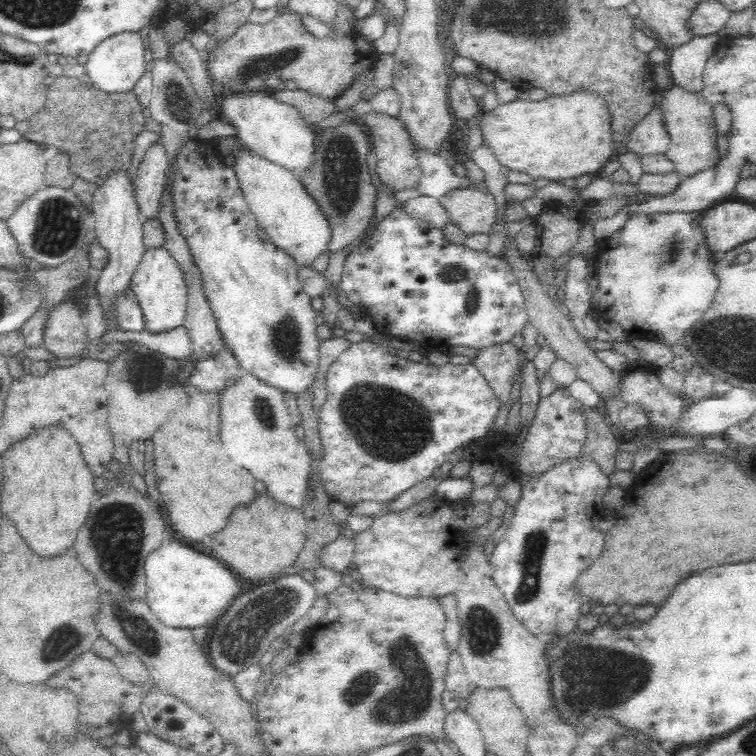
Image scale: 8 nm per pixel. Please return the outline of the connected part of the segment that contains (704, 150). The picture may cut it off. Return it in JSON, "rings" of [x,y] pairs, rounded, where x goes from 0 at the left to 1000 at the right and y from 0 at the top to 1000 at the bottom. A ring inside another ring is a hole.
{"rings":[[[889,111],[873,132],[873,156],[884,179],[885,193],[878,206],[890,216],[890,224],[903,235],[917,233],[934,222],[944,221],[950,212],[947,194],[948,169],[944,161],[942,139],[927,124],[917,124]]]}

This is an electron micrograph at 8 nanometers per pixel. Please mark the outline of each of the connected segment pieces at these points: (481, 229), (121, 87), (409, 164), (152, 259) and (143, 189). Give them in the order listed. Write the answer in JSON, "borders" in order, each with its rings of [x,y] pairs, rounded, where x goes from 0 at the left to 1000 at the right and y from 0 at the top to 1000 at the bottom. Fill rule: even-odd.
{"borders":[[[[630,241],[627,249],[601,249],[583,259],[581,266],[591,278],[594,292],[615,311],[643,310],[651,296],[659,294],[653,258],[643,251],[642,242]]],[[[164,42],[132,56],[115,78],[108,78],[108,83],[112,97],[128,118],[140,123],[167,123],[176,122],[193,95],[194,71],[184,42]]],[[[496,147],[481,153],[481,157],[491,172],[491,185],[500,212],[496,225],[505,243],[522,253],[550,250],[557,235],[557,224],[540,187],[540,173],[534,169],[532,159]]],[[[217,327],[197,328],[177,357],[173,382],[180,389],[190,417],[190,437],[210,440],[235,434],[247,419],[247,378],[241,358]]],[[[212,187],[194,196],[176,242],[184,284],[189,291],[209,290],[213,265],[222,245],[221,201]]]]}

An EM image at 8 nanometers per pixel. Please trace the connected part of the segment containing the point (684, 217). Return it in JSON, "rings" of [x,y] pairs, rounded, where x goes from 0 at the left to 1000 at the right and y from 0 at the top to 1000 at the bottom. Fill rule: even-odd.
{"rings":[[[884,279],[884,280],[865,280],[865,283],[843,283],[835,284],[825,298],[815,304],[810,311],[800,316],[792,316],[790,320],[790,337],[787,339],[787,361],[791,366],[791,381],[787,394],[790,401],[784,407],[786,414],[799,425],[812,425],[824,434],[825,439],[831,442],[833,448],[861,448],[874,454],[898,455],[902,454],[905,443],[910,437],[915,435],[915,429],[921,423],[929,421],[929,415],[937,410],[939,399],[944,394],[950,378],[950,368],[942,360],[942,336],[937,331],[934,316],[931,315],[931,306],[926,298],[930,279],[905,280],[905,279]]]}

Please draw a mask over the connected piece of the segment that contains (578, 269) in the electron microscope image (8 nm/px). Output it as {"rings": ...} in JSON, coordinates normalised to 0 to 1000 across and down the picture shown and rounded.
{"rings":[[[765,337],[754,341],[750,349],[747,368],[747,392],[743,396],[746,410],[754,425],[774,450],[788,448],[791,431],[780,417],[780,385],[775,377],[778,365],[776,345],[772,339]]]}

